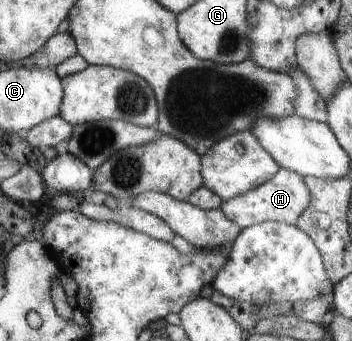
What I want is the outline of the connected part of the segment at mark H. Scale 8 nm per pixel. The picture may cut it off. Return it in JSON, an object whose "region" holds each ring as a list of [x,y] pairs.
{"region":[[[280,168],[274,174],[274,178],[246,193],[227,199],[219,209],[241,230],[268,220],[295,225],[299,215],[302,214],[303,210],[306,210],[309,203],[310,189],[307,188],[303,177],[289,169]]]}

